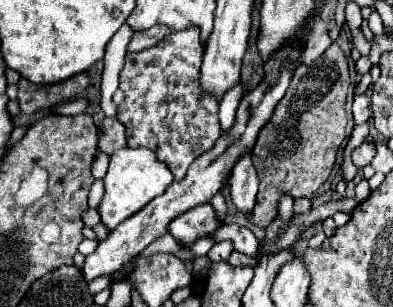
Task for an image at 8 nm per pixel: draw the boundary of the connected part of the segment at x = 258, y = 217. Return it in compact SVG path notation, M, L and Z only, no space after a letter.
M333 43L315 65L299 65L291 85L277 105L273 117L269 123L261 129L259 139L251 151L253 165L259 175L259 193L257 193L257 205L251 211L251 221L255 225L267 227L277 213L277 203L283 193L295 193L295 197L311 197L321 183L327 181L327 177L333 171L337 151L345 139L345 127L347 127L347 115L345 115L345 99L347 99L347 89L349 89L349 67L347 59L337 43Z

